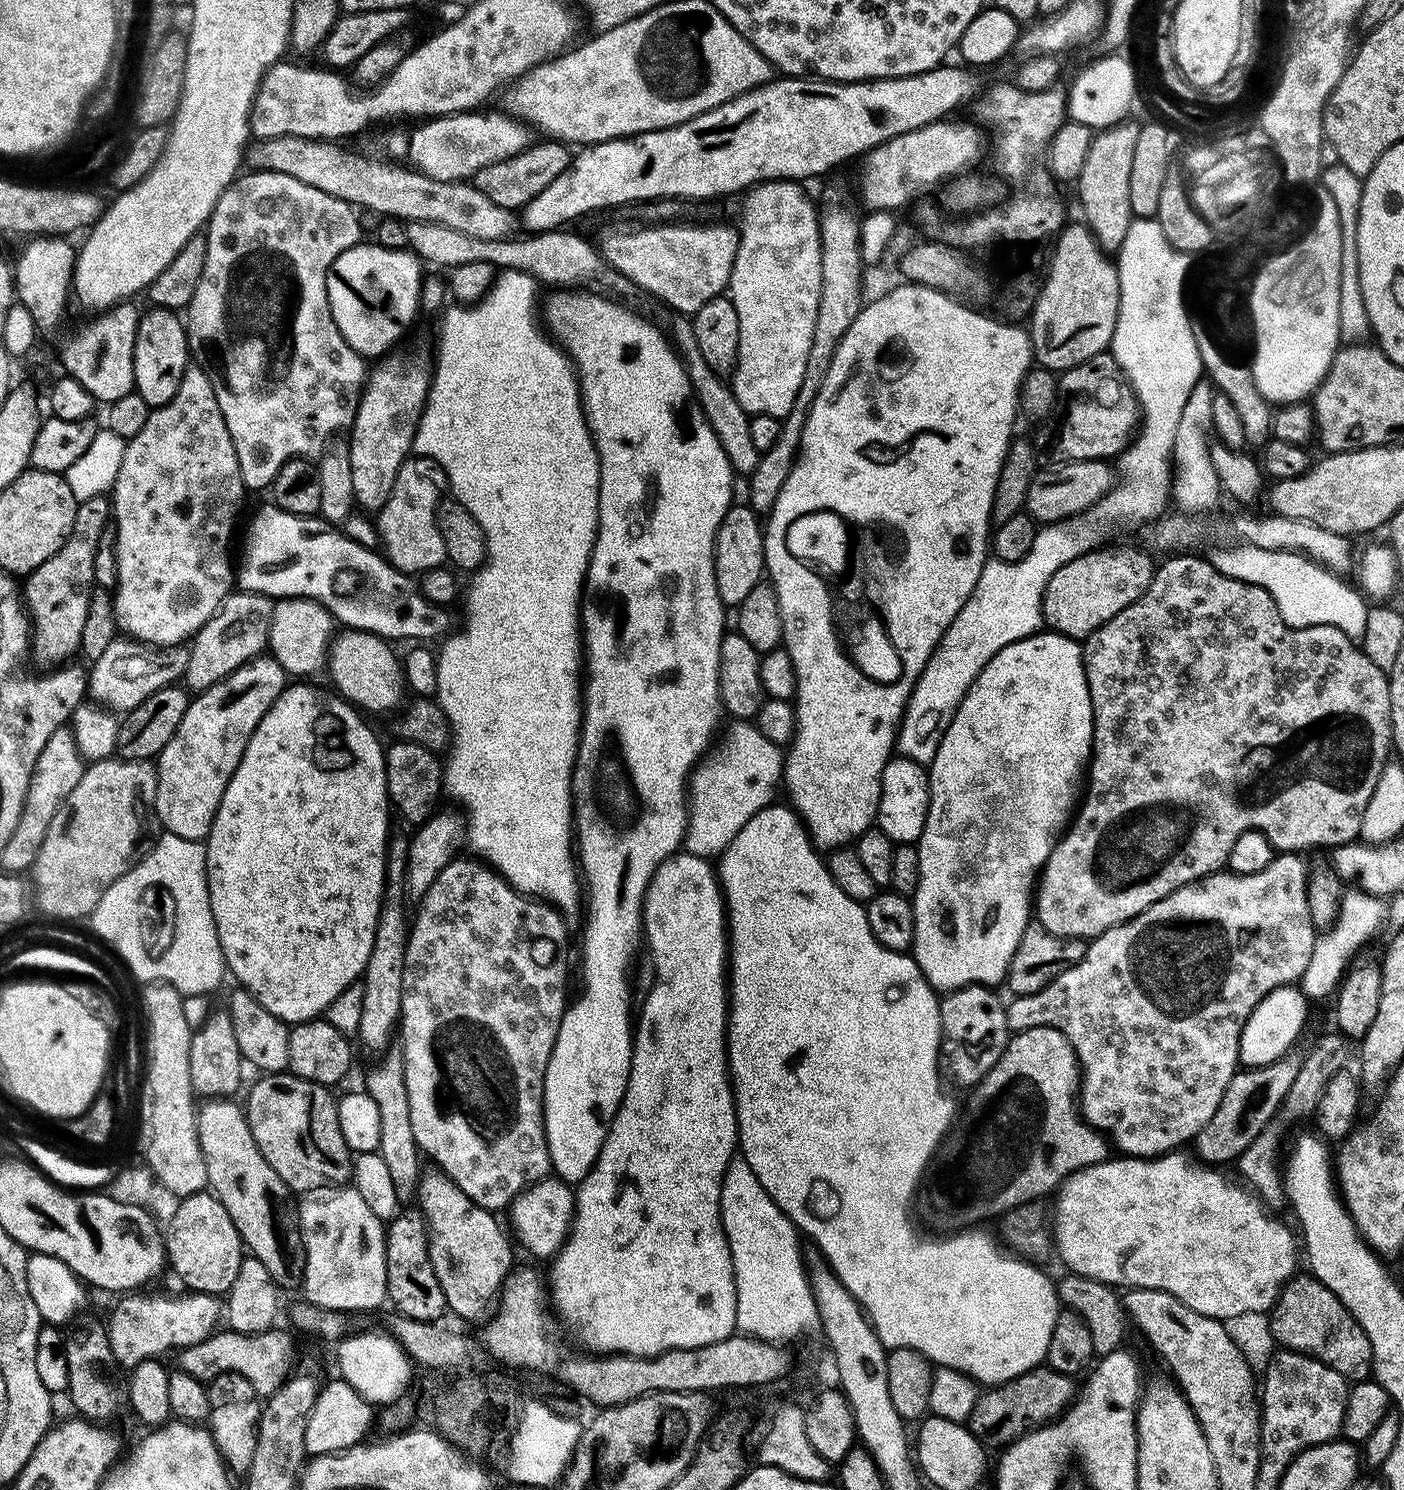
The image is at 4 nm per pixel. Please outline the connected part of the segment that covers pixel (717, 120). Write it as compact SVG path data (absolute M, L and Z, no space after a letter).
M964 66L960 68L939 67L932 69L931 72L923 72L917 76L899 76L893 80L862 80L859 82L837 82L835 80L821 80L819 78L773 78L768 83L758 86L754 90L750 90L746 94L736 96L730 102L726 102L722 106L718 106L714 110L706 110L702 114L698 114L692 120L687 120L685 124L679 124L673 128L663 128L657 132L642 132L639 136L626 136L618 140L603 140L600 144L590 144L579 149L580 152L571 157L568 161L568 168L562 170L562 174L558 174L558 178L554 178L554 182L550 182L550 186L546 186L546 190L542 190L542 194L538 194L538 198L534 198L528 204L525 204L522 209L522 224L524 224L529 233L551 232L559 229L567 220L572 220L575 216L584 216L587 212L596 212L599 208L608 208L611 204L630 204L635 205L637 201L645 202L652 200L660 200L664 197L675 197L681 201L688 200L708 200L711 196L728 196L732 191L743 193L745 190L751 189L753 186L766 180L794 180L797 182L805 182L811 176L820 176L823 172L828 172L831 168L836 168L839 164L844 164L847 160L852 160L863 157L865 153L885 143L887 140L893 139L896 135L906 134L908 131L914 131L916 128L922 127L932 121L939 121L945 114L944 108L940 105L940 99L943 96L952 96L952 100L956 104L964 104L973 99L977 95L978 87L976 88L976 80L971 76L969 69Z

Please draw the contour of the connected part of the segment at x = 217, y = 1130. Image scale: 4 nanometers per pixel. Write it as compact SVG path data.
M208 1098L199 1105L196 1114L198 1142L202 1146L206 1162L208 1188L220 1199L222 1206L226 1206L226 1214L230 1214L251 1259L262 1262L262 1266L266 1266L266 1271L270 1273L270 1278L274 1278L281 1289L287 1290L295 1284L297 1287L304 1278L304 1241L298 1219L298 1204L292 1189L282 1182L282 1178L278 1178L278 1174L274 1174L270 1162L262 1158L254 1142L254 1134L250 1134L245 1109L241 1105L239 1108L236 1102L232 1098Z

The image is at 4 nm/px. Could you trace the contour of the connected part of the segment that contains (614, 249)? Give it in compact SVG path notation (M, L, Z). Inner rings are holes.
M665 222L665 223L649 223L647 226L638 226L640 228L612 228L605 234L601 240L598 240L600 255L603 256L605 262L619 270L623 276L630 278L632 283L640 287L641 292L649 297L658 299L664 303L673 312L682 312L685 314L694 314L698 310L702 310L702 306L706 306L706 302L710 302L710 298L721 295L727 289L730 282L730 274L734 266L734 258L738 254L738 246L740 245L740 233L735 227L731 228L728 224L684 224L685 222Z

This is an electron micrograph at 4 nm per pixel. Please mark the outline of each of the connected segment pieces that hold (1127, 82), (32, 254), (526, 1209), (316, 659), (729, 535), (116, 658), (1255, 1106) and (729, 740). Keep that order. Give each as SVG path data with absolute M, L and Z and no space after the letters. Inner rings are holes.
M1108 54L1108 57L1090 63L1075 76L1071 86L1068 86L1068 116L1073 123L1101 130L1123 123L1129 117L1127 114L1137 97L1135 65L1116 55L1120 54Z
M37 235L29 239L20 257L14 260L16 298L30 310L36 319L37 329L52 328L64 316L64 307L70 304L72 292L72 271L76 269L77 249L72 240L63 236ZM32 240L32 241L31 241Z
M545 1178L537 1184L529 1184L524 1192L519 1192L512 1200L512 1228L515 1239L532 1256L544 1262L551 1261L564 1246L569 1232L572 1231L572 1215L576 1213L576 1193L573 1185L559 1178Z
M302 596L280 598L272 605L272 621L268 635L270 654L284 666L285 673L292 678L312 678L319 668L325 667L334 639L334 621L317 600Z
M736 502L726 510L726 518L722 518L714 542L716 585L720 601L726 606L740 605L742 598L765 579L764 533L761 517L747 503Z
M117 638L110 642L110 646L106 646L102 658L91 661L90 671L87 673L87 695L101 706L127 714L146 702L150 694L175 685L183 677L186 662L190 662L187 647L154 648L139 640Z
M1292 1054L1275 1060L1273 1064L1264 1064L1260 1068L1241 1067L1230 1078L1230 1086L1226 1086L1226 1094L1222 1094L1222 1102L1218 1102L1218 1110L1210 1122L1202 1129L1194 1141L1195 1155L1209 1166L1224 1166L1227 1160L1239 1161L1240 1155L1249 1148L1262 1134L1264 1129L1273 1123L1276 1111L1281 1111L1284 1099L1288 1097L1290 1086L1294 1086L1294 1078L1298 1078L1300 1060Z
M747 720L732 722L726 732L727 728L723 733L724 741L720 745L717 743L690 773L688 829L684 831L683 842L683 847L689 852L725 852L730 842L734 842L738 830L742 830L758 810L768 807L773 799L768 788L778 784L782 756L776 753L779 752L777 745L770 743L756 729L755 723Z

